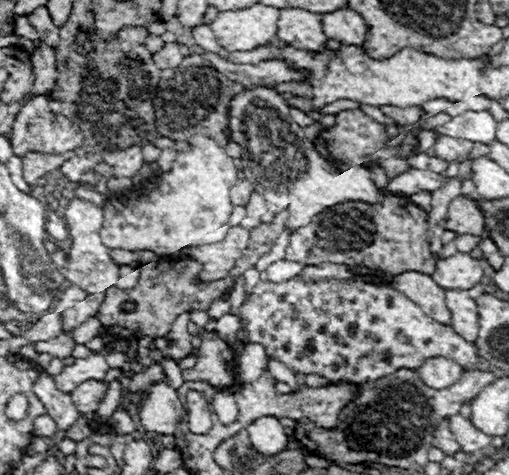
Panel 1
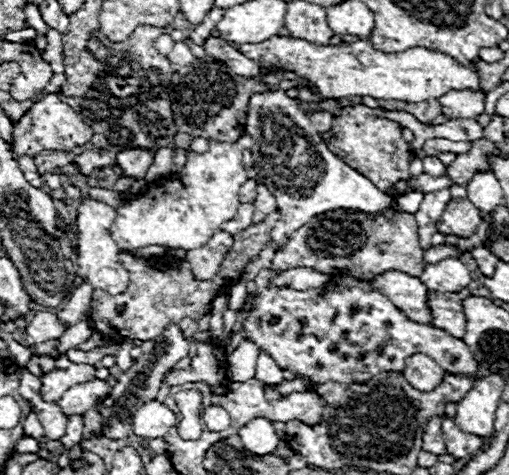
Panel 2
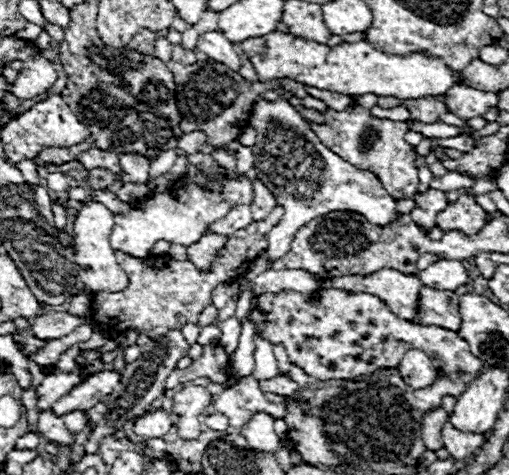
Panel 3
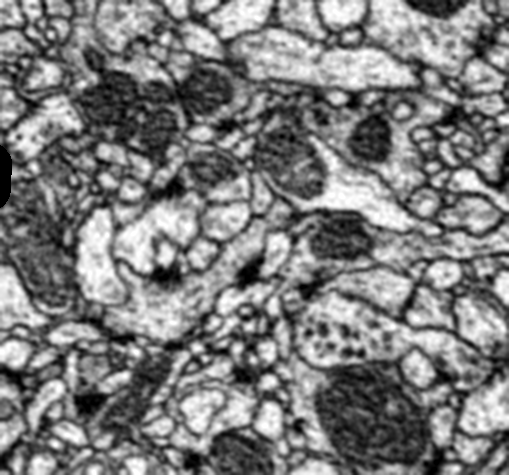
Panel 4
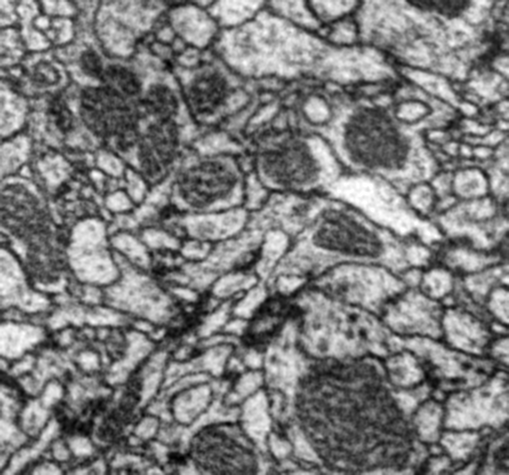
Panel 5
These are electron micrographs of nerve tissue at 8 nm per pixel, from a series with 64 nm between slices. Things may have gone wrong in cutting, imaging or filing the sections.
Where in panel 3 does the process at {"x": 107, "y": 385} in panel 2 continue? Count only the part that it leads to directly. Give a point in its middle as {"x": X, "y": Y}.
{"x": 93, "y": 391}

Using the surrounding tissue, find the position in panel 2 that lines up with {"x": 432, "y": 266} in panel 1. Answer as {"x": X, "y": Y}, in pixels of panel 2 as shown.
{"x": 422, "y": 270}

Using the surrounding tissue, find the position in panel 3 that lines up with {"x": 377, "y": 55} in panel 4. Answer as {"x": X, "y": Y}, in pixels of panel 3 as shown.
{"x": 377, "y": 57}

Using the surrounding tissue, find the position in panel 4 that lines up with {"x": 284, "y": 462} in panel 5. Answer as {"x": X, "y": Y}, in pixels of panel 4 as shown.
{"x": 298, "y": 453}

